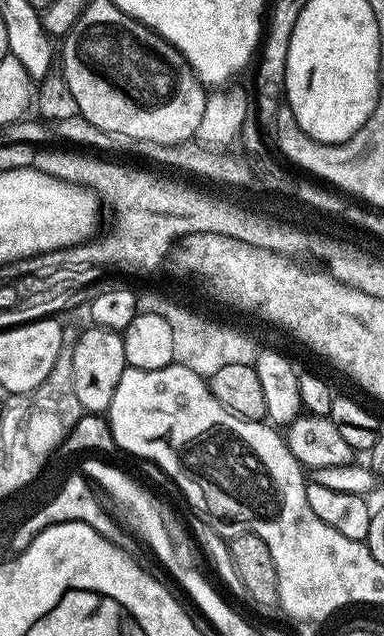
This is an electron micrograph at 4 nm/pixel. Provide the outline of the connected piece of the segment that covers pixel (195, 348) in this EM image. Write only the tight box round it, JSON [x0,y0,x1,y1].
[137,291,260,379]

